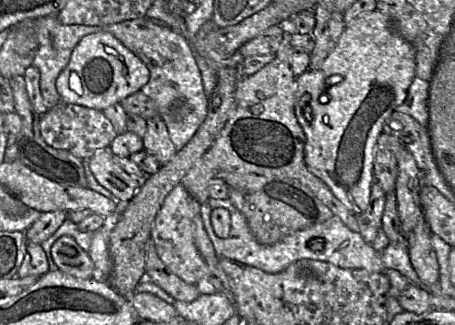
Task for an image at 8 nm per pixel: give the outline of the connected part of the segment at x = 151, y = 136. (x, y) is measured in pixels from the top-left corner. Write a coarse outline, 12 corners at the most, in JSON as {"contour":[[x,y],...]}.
{"contour":[[160,116],[146,122],[144,149],[163,166],[176,155]]}

